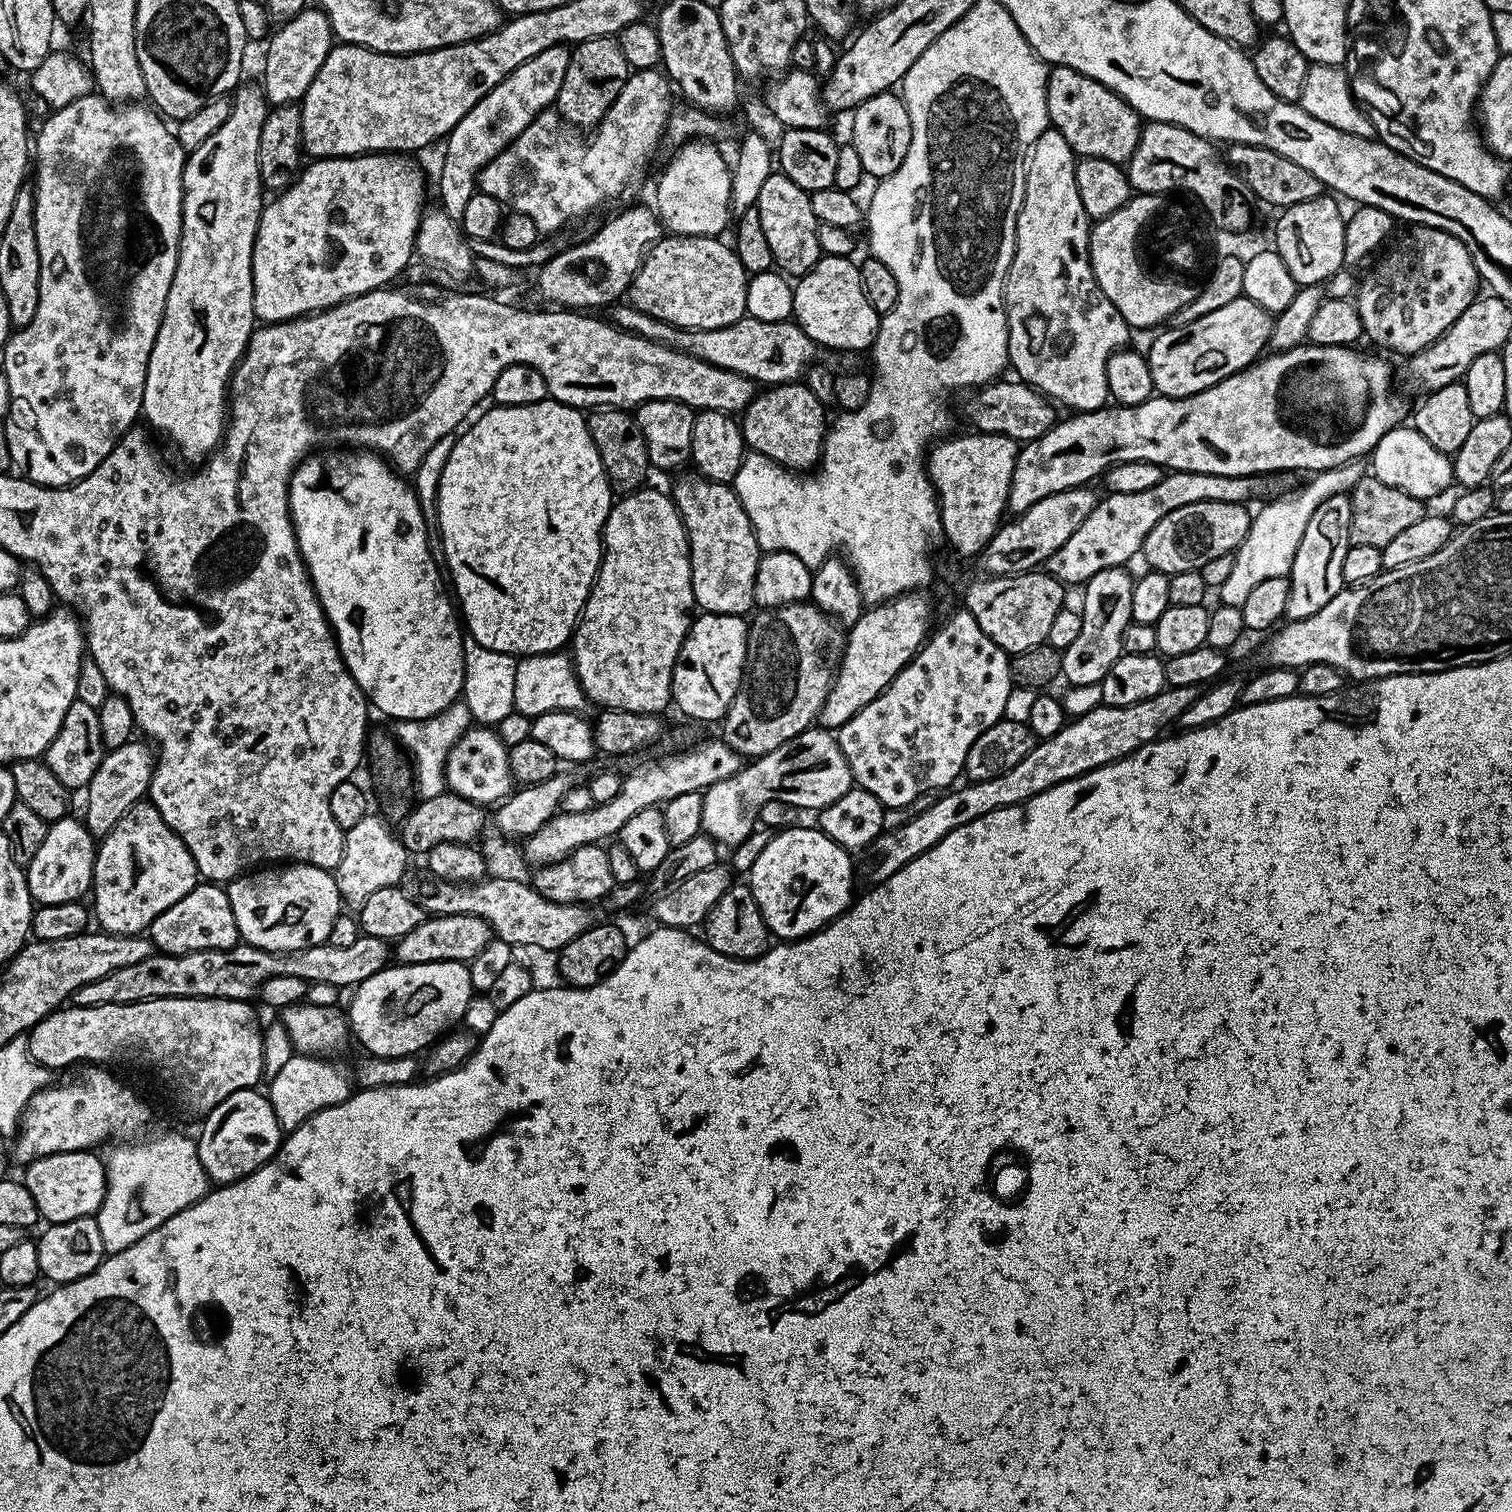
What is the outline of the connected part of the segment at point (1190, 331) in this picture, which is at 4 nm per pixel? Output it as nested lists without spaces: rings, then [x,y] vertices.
[[[1242,295],[1186,326],[1159,331],[1162,333],[1146,354],[1155,393],[1166,397],[1188,397],[1244,371],[1263,353],[1262,348],[1269,345],[1273,319],[1264,307]]]

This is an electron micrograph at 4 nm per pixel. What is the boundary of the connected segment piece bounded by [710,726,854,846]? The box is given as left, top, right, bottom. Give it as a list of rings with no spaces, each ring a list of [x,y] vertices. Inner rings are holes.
[[[819,726],[807,728],[802,734],[790,738],[790,742],[778,746],[778,750],[770,750],[770,754],[745,763],[739,772],[710,789],[710,834],[717,845],[735,845],[738,840],[736,824],[754,819],[767,800],[777,800],[792,808],[819,810],[830,806],[830,802],[838,802],[838,798],[853,786],[850,766],[835,735]]]

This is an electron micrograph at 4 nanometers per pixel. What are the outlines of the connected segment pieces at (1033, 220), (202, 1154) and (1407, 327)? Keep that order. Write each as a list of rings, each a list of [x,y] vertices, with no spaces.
[[[1049,126],[1047,130],[1040,135],[1038,142],[1034,142],[1032,151],[1028,154],[1026,161],[1026,171],[1024,174],[1024,197],[1022,198],[1022,206],[1018,214],[1018,222],[1016,223],[1016,249],[1014,250],[1014,258],[1010,262],[1010,270],[1007,278],[1004,279],[1004,313],[1008,319],[1008,362],[1013,372],[1028,387],[1036,389],[1038,392],[1044,393],[1049,400],[1057,405],[1072,408],[1077,413],[1094,412],[1098,408],[1103,408],[1109,403],[1108,383],[1106,382],[1106,362],[1111,358],[1112,353],[1119,352],[1125,347],[1124,344],[1130,335],[1130,329],[1126,321],[1122,318],[1122,314],[1118,314],[1118,310],[1114,306],[1114,302],[1110,302],[1110,298],[1106,298],[1106,294],[1102,294],[1102,290],[1098,286],[1098,282],[1094,278],[1094,270],[1092,269],[1092,260],[1088,257],[1088,233],[1090,231],[1090,221],[1086,210],[1082,210],[1082,198],[1078,195],[1078,182],[1076,181],[1076,161],[1078,156],[1072,151],[1071,144],[1068,143],[1063,134],[1053,126]]]
[[[256,1088],[238,1090],[214,1106],[203,1117],[204,1125],[196,1140],[198,1158],[213,1185],[232,1184],[256,1172],[280,1149],[282,1133],[278,1118],[270,1106],[267,1095]]]
[[[1413,224],[1405,227],[1405,229],[1405,232],[1397,231],[1395,235],[1387,241],[1386,247],[1379,253],[1379,256],[1381,255],[1380,261],[1361,278],[1360,285],[1356,288],[1356,296],[1354,295],[1354,303],[1358,310],[1358,318],[1362,318],[1364,336],[1367,337],[1367,339],[1372,339],[1378,347],[1389,348],[1392,352],[1401,352],[1401,357],[1407,358],[1413,356],[1415,352],[1421,352],[1426,346],[1433,344],[1442,333],[1446,330],[1450,330],[1450,326],[1454,326],[1454,322],[1458,322],[1462,310],[1466,310],[1466,306],[1470,306],[1478,299],[1476,284],[1479,285],[1481,283],[1481,278],[1480,275],[1476,273],[1474,258],[1470,258],[1470,250],[1466,250],[1466,246],[1462,242],[1458,242],[1458,238],[1454,238],[1454,234],[1446,234],[1442,230],[1431,228],[1425,224]]]

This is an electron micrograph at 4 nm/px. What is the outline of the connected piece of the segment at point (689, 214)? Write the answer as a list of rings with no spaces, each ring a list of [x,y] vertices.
[[[708,138],[689,140],[679,145],[672,156],[672,161],[664,168],[660,181],[656,184],[656,202],[654,209],[660,218],[661,225],[674,236],[714,236],[719,237],[720,231],[733,219],[732,199],[730,198],[730,182],[732,170],[729,161],[715,148]]]

